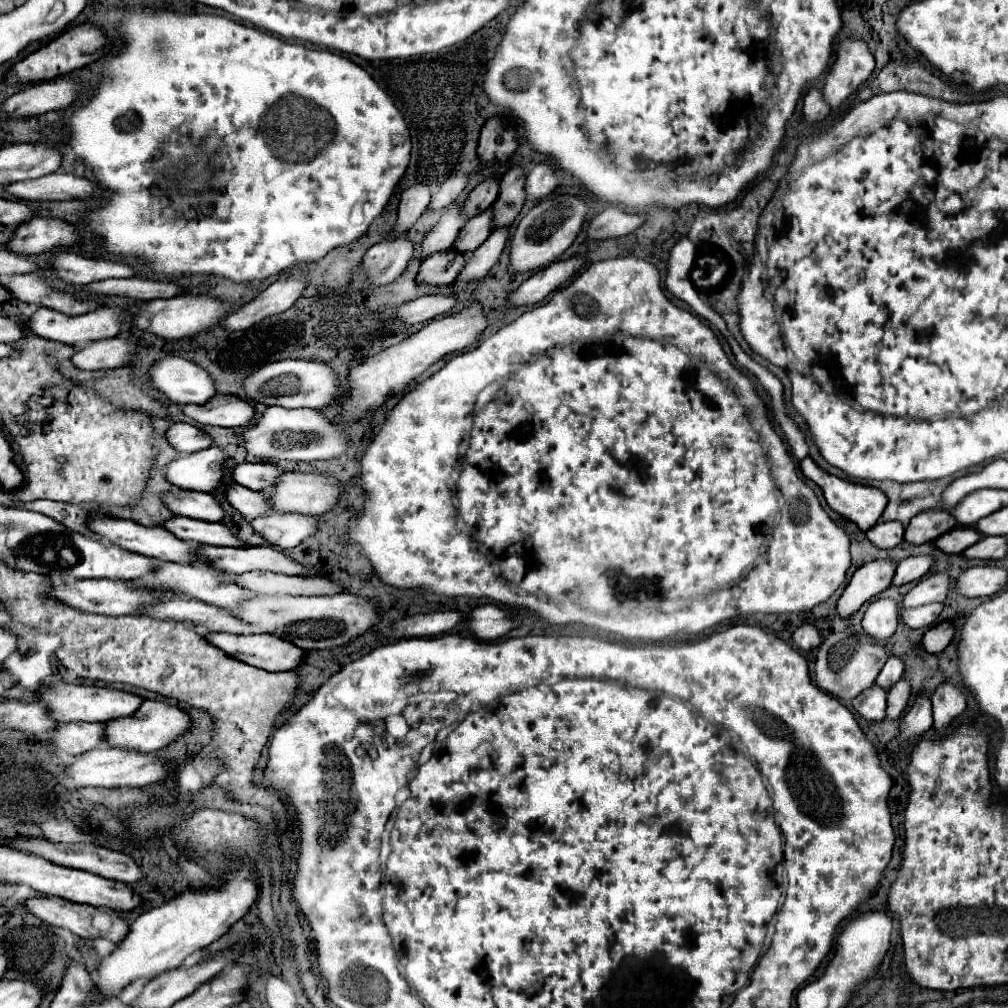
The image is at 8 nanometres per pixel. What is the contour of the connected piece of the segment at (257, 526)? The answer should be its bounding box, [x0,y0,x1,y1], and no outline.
[252,513,322,549]

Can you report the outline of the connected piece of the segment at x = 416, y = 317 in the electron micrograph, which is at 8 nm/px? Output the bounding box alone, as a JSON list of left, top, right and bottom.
[396,295,458,323]

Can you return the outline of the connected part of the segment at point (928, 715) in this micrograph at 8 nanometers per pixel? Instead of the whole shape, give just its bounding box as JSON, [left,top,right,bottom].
[900,695,932,741]

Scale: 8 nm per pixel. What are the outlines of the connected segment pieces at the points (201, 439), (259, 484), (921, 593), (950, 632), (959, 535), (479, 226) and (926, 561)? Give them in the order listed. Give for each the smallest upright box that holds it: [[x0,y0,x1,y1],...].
[[166,423,212,453],[232,463,284,491],[902,573,950,607],[922,621,954,653],[936,525,984,553],[454,207,492,253],[892,555,934,585]]

